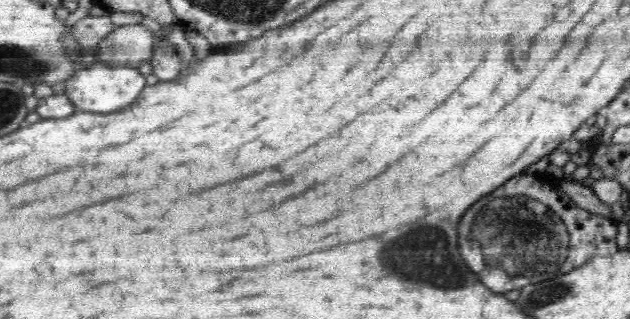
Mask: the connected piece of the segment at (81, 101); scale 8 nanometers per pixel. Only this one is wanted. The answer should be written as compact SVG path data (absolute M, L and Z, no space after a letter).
M97 63L91 67L77 70L73 77L65 83L65 95L69 97L70 103L79 111L93 111L93 113L111 113L121 107L131 105L146 86L145 76L138 68L129 66L107 66Z

